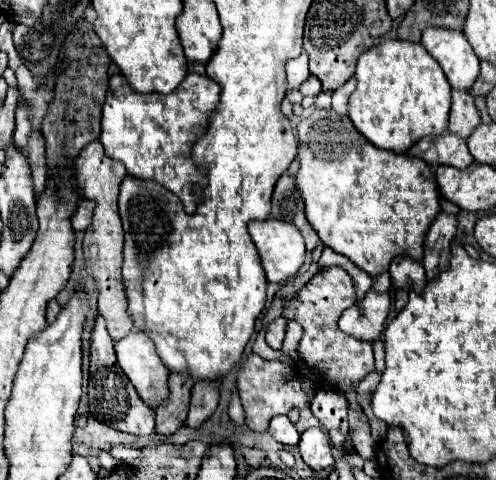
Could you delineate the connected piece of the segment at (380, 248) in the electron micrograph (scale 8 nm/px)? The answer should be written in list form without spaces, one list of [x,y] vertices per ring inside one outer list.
[[[316,108],[304,118],[298,124],[298,138],[300,170],[296,174],[296,184],[306,204],[308,222],[316,228],[324,246],[350,258],[370,278],[378,278],[386,272],[396,256],[410,256],[422,262],[424,236],[440,212],[440,190],[430,166],[420,158],[376,148],[354,128],[348,116],[338,116],[332,108]]]

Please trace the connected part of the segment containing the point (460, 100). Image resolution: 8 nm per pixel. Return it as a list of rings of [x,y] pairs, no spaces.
[[[452,90],[452,110],[450,110],[448,132],[466,140],[478,128],[478,124],[480,124],[480,114],[474,106],[470,92]]]

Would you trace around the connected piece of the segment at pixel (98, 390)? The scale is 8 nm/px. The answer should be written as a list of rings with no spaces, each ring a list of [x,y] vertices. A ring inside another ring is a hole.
[[[98,314],[94,328],[92,328],[92,338],[90,338],[90,382],[88,382],[88,400],[90,400],[90,412],[96,416],[100,422],[134,434],[134,436],[150,436],[154,432],[154,412],[136,396],[136,390],[132,384],[126,380],[122,368],[118,366],[116,352],[112,338],[106,330],[104,318]]]

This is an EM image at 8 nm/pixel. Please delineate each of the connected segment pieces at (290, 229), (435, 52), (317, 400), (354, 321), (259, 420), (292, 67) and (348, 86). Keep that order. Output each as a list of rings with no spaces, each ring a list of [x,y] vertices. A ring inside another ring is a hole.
[[[276,218],[252,220],[248,232],[258,248],[268,282],[284,282],[304,264],[306,246],[294,224]]]
[[[426,28],[422,46],[436,58],[448,82],[456,90],[470,90],[480,74],[480,60],[462,32],[448,28]]]
[[[320,388],[312,398],[312,414],[330,434],[332,446],[340,452],[346,452],[344,444],[348,440],[348,400],[342,396],[342,392]]]
[[[368,292],[360,304],[346,310],[338,326],[342,332],[364,340],[364,342],[376,342],[382,338],[384,322],[390,312],[390,296],[388,294],[376,294]]]
[[[250,354],[238,370],[238,390],[244,406],[246,426],[254,432],[264,432],[276,414],[288,414],[292,408],[310,408],[310,400],[302,390],[302,374],[290,362],[264,360],[258,354]]]
[[[302,52],[298,58],[286,62],[286,74],[288,74],[288,88],[298,88],[310,76],[308,70],[308,54]]]
[[[352,76],[346,84],[342,84],[340,88],[336,88],[332,92],[332,108],[338,112],[338,114],[346,114],[348,112],[348,98],[350,94],[354,92],[356,88],[356,78]]]

